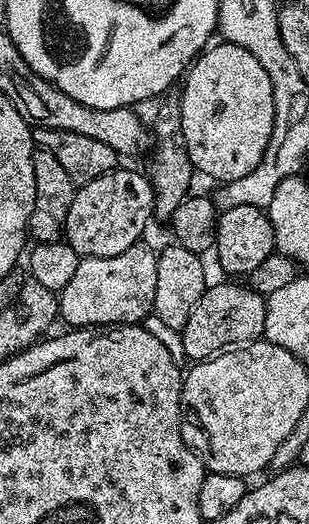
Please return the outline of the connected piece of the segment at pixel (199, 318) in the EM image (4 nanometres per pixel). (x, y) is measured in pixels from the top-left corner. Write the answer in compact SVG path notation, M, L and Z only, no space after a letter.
M223 280L208 285L207 291L197 300L197 305L193 312L189 312L189 320L185 320L185 328L181 332L183 338L183 350L191 357L192 363L202 362L205 358L213 358L217 354L222 354L224 350L230 350L234 347L244 345L249 342L263 338L263 329L265 328L265 312L267 311L267 300L264 295L253 292L251 287L246 284L240 284L235 280Z

